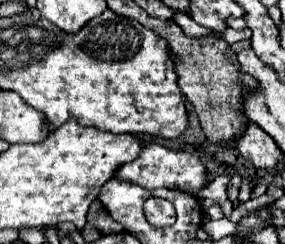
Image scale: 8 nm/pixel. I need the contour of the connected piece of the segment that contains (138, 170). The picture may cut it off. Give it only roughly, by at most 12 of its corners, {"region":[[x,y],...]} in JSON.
{"region":[[146,144],[116,178],[150,192],[196,194],[206,168],[186,152]]}

